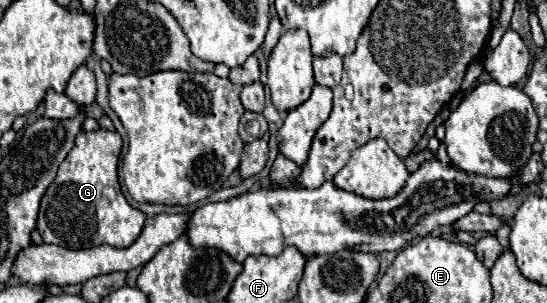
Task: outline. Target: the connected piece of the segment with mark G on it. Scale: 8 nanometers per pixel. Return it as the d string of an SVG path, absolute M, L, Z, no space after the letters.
M96 130L80 132L76 146L58 168L58 176L48 186L40 202L40 214L36 230L42 234L44 244L58 244L64 248L90 248L110 244L116 248L128 248L144 228L146 214L132 208L118 184L118 158L122 150L122 138L118 132Z

